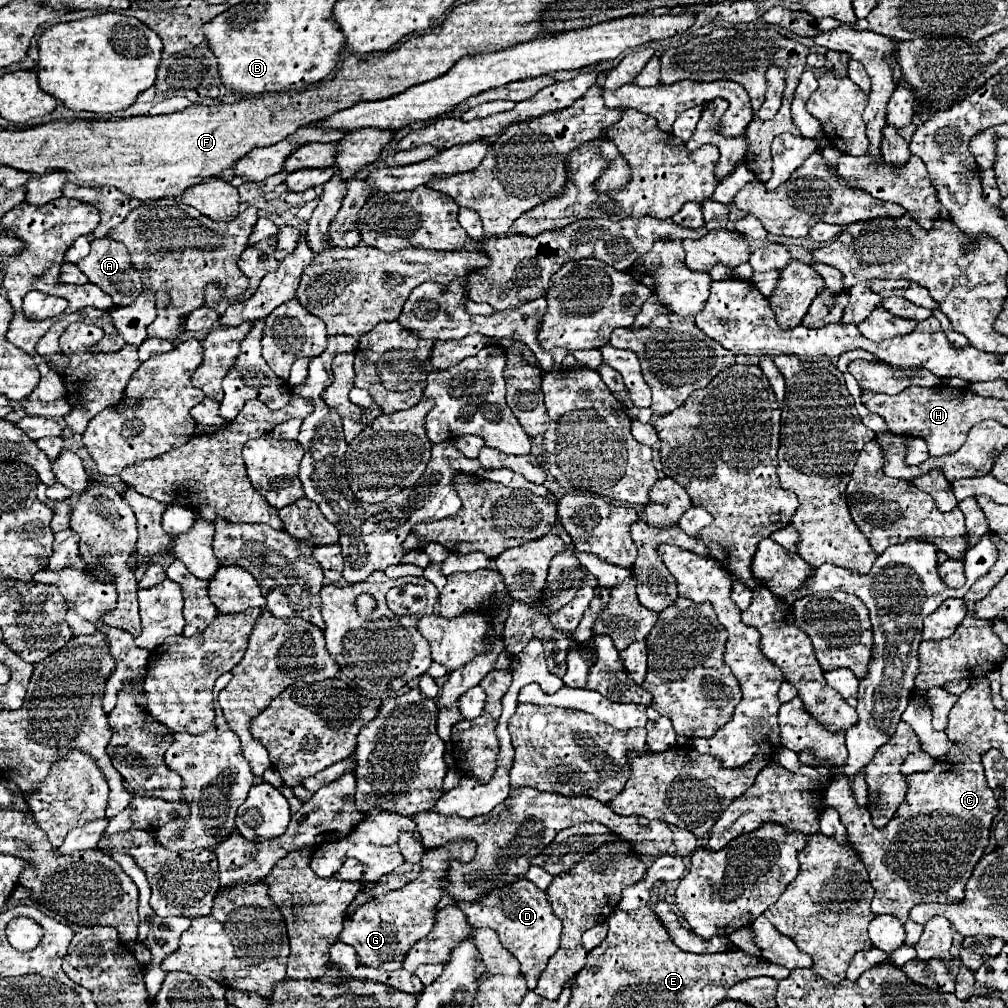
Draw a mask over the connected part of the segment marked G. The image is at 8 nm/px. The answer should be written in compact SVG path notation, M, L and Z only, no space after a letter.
M468 839L426 849L420 863L422 867L420 875L414 881L410 881L408 887L402 887L400 891L390 891L388 895L374 897L364 907L358 907L352 915L344 919L344 927L338 939L354 947L360 965L388 969L388 971L400 969L410 947L416 941L424 939L436 925L436 911L440 899L444 897L444 883L448 879L450 861L468 863L474 859L474 855L476 855L476 843Z

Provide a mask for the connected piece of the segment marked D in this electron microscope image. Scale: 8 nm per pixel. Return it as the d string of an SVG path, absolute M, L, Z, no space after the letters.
M518 879L508 887L492 889L478 903L460 901L456 905L464 911L470 927L488 927L498 933L500 943L520 961L520 971L526 979L528 989L534 989L540 973L548 965L548 959L558 951L562 931L562 921L552 913L546 893L540 891L532 881Z

